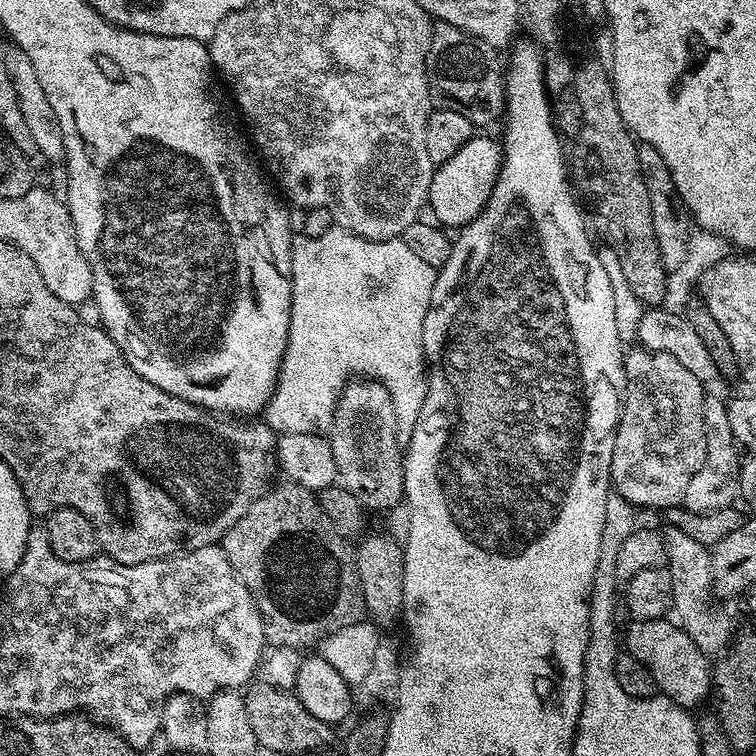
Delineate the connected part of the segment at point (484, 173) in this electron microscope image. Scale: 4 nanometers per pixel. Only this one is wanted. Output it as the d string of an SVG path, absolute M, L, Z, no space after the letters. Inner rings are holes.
M476 134L466 142L466 146L462 146L462 150L458 150L458 154L454 154L454 158L450 158L433 171L427 207L432 209L437 221L445 229L459 230L474 218L478 218L478 214L492 196L494 182L498 178L503 162L501 141Z

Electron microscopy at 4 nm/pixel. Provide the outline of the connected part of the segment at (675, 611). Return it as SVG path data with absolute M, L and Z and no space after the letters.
M671 526L665 527L662 535L666 550L666 567L672 576L671 615L675 623L679 624L683 632L690 634L690 638L694 638L694 642L702 651L709 654L723 653L734 639L734 627L732 628L731 618L722 609L712 605L714 593L709 545L694 542L694 538Z

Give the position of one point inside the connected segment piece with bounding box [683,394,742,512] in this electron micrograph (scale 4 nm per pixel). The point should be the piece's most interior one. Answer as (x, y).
(715, 487)

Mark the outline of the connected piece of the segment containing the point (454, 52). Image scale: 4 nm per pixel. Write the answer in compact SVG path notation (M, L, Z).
M443 22L433 23L432 41L428 51L428 89L432 95L432 103L436 108L454 110L470 118L474 126L492 124L505 115L504 78L502 60L499 60L497 49L491 48L482 38L470 34L466 30L458 30L458 26L450 26Z

